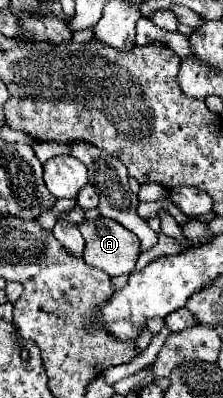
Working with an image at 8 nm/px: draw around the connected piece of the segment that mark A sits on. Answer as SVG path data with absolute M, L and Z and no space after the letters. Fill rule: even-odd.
M96 218L96 220L84 220L80 224L80 232L86 240L84 248L84 262L92 268L104 270L108 276L122 276L130 274L136 266L136 260L140 256L140 240L136 234L126 230L122 224L110 218Z

